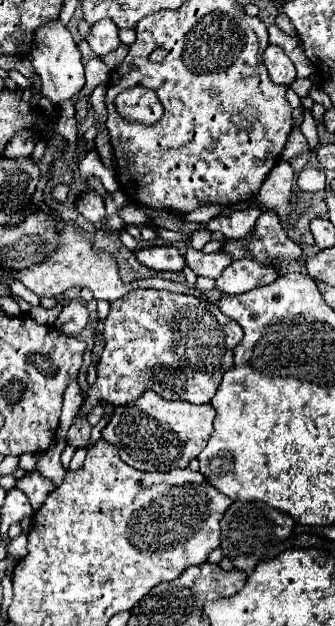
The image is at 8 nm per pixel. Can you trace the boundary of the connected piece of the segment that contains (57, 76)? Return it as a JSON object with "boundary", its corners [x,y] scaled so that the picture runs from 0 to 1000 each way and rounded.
{"boundary":[[[158,32],[140,42],[110,48],[99,77],[93,77],[93,89],[99,89],[104,115],[122,125],[122,153],[152,157],[158,166],[218,157],[254,137],[254,112],[242,102],[242,86],[230,80],[230,70],[218,67],[206,48],[182,35]]]}

